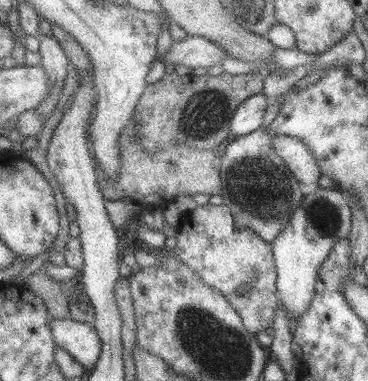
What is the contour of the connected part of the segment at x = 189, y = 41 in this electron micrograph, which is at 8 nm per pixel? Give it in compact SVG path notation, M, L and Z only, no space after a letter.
M189 36L184 41L174 42L166 55L159 55L158 60L174 65L186 65L197 69L199 67L212 67L221 65L230 52L224 50L218 42L202 37Z

